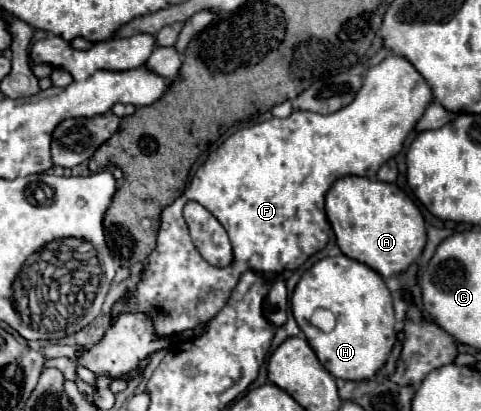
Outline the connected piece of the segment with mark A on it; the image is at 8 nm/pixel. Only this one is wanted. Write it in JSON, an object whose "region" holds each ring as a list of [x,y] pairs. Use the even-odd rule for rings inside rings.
{"region":[[[365,177],[337,179],[327,193],[325,213],[343,255],[371,267],[385,279],[403,273],[421,255],[427,235],[417,205],[395,185]]]}

